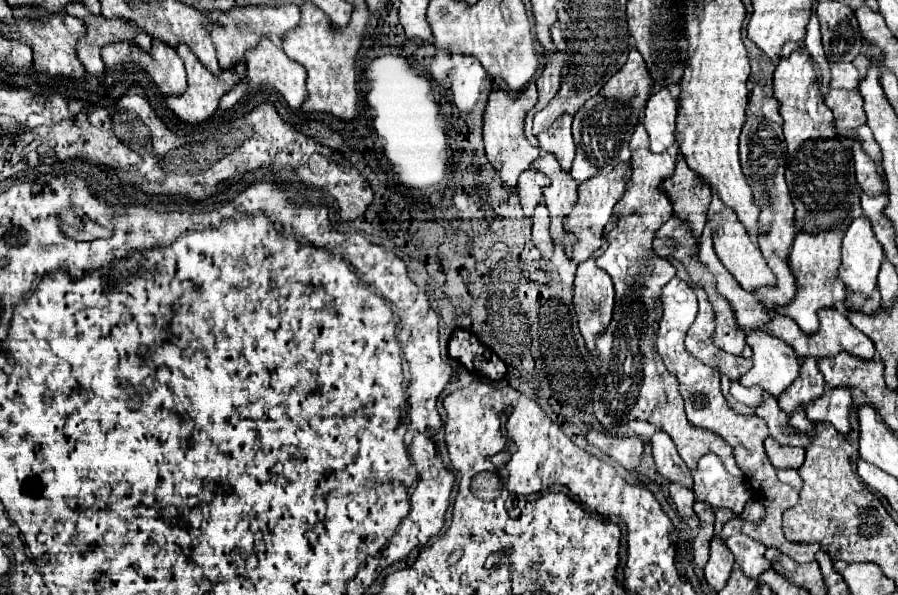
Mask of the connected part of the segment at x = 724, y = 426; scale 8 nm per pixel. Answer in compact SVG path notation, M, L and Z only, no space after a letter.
M672 278L664 288L662 288L662 306L664 306L664 316L662 316L662 322L660 322L660 330L658 330L658 352L662 354L666 366L670 372L676 374L678 378L678 384L680 384L680 394L684 398L684 408L686 408L686 416L690 420L690 424L702 428L702 430L708 430L708 432L714 432L718 434L722 440L726 440L728 446L732 446L734 450L734 458L736 458L736 464L744 470L744 476L746 476L746 482L750 482L750 488L752 492L758 492L758 498L764 498L764 506L766 506L766 516L760 524L748 524L748 522L742 522L738 516L729 520L724 524L722 532L720 532L720 538L726 540L730 538L732 534L746 534L758 542L762 542L766 548L778 548L782 554L790 556L794 562L798 564L806 564L806 562L812 562L814 560L814 554L820 550L818 544L810 544L810 546L802 546L802 544L794 544L794 542L788 542L786 536L783 534L782 528L782 516L785 510L794 507L799 500L799 492L796 492L792 486L788 484L782 484L776 476L776 468L770 464L766 452L764 452L764 438L768 436L768 426L762 418L758 416L740 416L736 412L732 412L726 402L724 402L724 396L720 392L720 374L702 364L700 360L696 360L694 356L690 356L686 350L684 350L684 336L690 328L690 324L694 322L696 318L696 312L698 312L698 304L696 304L696 294L694 290L678 280L678 278Z

